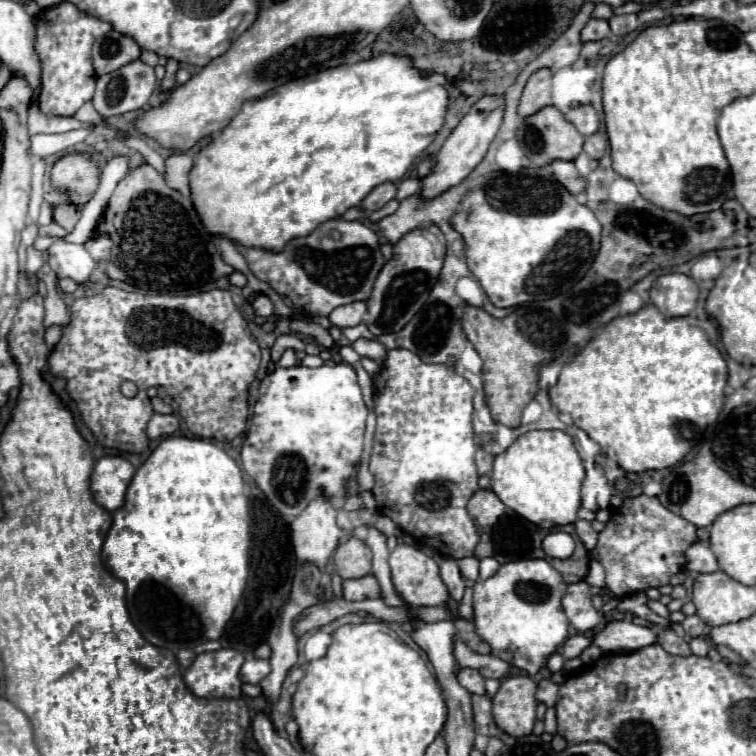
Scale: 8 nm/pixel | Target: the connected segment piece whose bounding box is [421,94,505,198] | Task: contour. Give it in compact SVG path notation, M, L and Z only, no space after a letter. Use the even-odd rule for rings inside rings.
M487 94L487 96L483 96L469 110L469 114L463 116L463 120L457 124L457 128L451 132L451 136L441 146L441 150L437 154L435 170L427 178L423 178L421 194L433 198L433 196L439 196L441 192L445 192L445 188L457 186L461 180L465 180L471 174L471 170L485 158L485 154L489 150L489 144L493 142L495 134L501 128L503 114L505 114L505 96L503 94Z

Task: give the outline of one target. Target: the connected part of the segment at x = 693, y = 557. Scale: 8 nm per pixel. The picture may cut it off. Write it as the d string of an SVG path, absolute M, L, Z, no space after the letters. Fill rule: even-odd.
M697 542L687 550L687 566L689 572L717 572L719 564L711 552L711 548L707 546L707 542Z

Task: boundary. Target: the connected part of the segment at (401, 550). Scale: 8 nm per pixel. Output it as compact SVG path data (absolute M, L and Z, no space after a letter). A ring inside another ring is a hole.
M397 544L395 550L391 550L389 554L389 566L391 566L391 576L393 576L393 584L399 592L399 596L411 604L411 606L445 606L447 602L447 588L441 580L441 574L439 574L439 566L437 562L423 554L419 548L415 546L409 546L409 544Z

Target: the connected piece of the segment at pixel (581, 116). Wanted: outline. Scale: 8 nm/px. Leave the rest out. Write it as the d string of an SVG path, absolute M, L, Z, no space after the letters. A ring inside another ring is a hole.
M575 106L571 108L565 118L583 134L583 136L591 136L597 132L599 128L599 116L595 112L593 106Z

